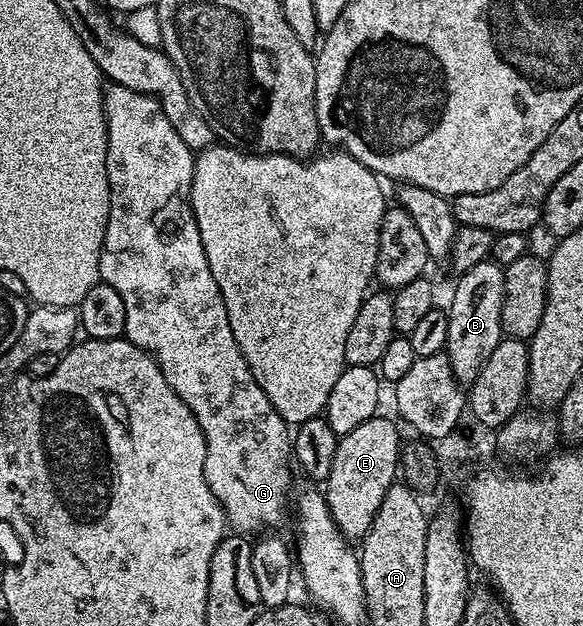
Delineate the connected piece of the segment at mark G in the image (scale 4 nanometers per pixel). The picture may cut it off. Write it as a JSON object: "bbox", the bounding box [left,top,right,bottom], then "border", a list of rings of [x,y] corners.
{"bbox":[100,84,293,535],"border":[[[109,84],[104,91],[104,118],[108,124],[108,146],[106,147],[106,175],[110,183],[110,219],[106,223],[106,235],[104,246],[100,256],[100,281],[105,285],[114,287],[118,295],[122,295],[122,304],[126,307],[126,327],[124,337],[130,342],[144,349],[158,363],[162,375],[166,375],[166,383],[174,387],[178,399],[190,407],[192,414],[198,419],[198,427],[202,427],[206,439],[206,463],[204,474],[206,483],[218,499],[218,503],[224,509],[224,515],[229,526],[232,525],[237,534],[255,535],[265,531],[276,531],[284,520],[290,517],[290,489],[288,493],[288,480],[292,477],[293,466],[290,458],[293,456],[292,443],[290,440],[290,426],[284,422],[282,415],[274,411],[272,401],[266,399],[266,391],[258,387],[256,376],[248,369],[248,361],[242,355],[238,339],[234,339],[234,331],[230,327],[230,319],[226,319],[226,303],[222,303],[222,291],[218,291],[218,283],[214,275],[210,275],[210,263],[206,251],[202,247],[202,235],[198,231],[198,223],[194,219],[192,210],[192,176],[196,170],[197,158],[194,150],[182,143],[178,131],[166,119],[166,111],[158,103],[158,99],[151,93],[139,93],[130,91],[130,87]]]}

